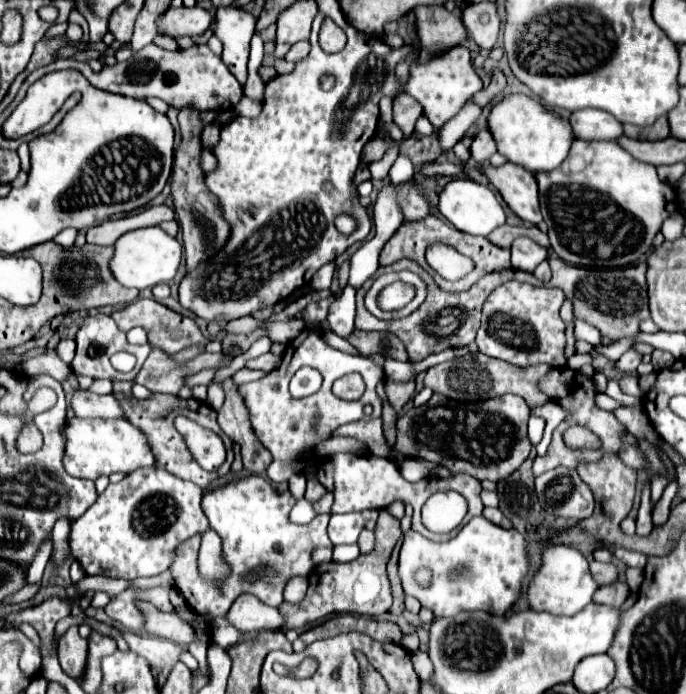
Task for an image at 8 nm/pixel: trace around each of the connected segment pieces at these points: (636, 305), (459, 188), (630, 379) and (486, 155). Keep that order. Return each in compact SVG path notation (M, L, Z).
M554 259L550 267L552 267L552 279L548 283L552 287L562 289L566 299L572 301L576 319L594 325L600 331L600 335L610 341L632 339L640 335L640 321L650 319L646 263L622 269L582 269L562 259Z
M454 179L454 181L446 183L444 189L440 191L438 209L456 229L460 229L468 235L488 237L496 227L502 227L506 223L506 215L504 215L504 209L496 197L496 193L490 187L470 181L470 179Z
M624 375L624 377L620 379L620 389L628 393L628 395L635 397L642 395L642 391L640 391L640 387L638 387L638 375Z
M482 129L482 131L474 137L474 141L472 141L472 145L470 145L470 153L472 153L472 159L474 159L478 165L484 165L484 163L490 161L490 157L496 153L496 141L494 141L494 137L490 135L488 129Z

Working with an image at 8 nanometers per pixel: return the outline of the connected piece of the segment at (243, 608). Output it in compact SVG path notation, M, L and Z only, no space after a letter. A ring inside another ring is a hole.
M242 593L234 605L228 611L228 621L232 621L234 627L238 627L244 633L250 631L262 631L262 629L282 629L286 623L286 617L276 609L260 603L250 593Z

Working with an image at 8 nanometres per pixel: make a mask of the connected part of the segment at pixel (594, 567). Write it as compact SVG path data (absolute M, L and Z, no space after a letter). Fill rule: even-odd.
M596 559L590 561L590 571L592 571L592 577L600 583L600 585L608 585L612 581L618 579L618 567L610 561L610 563L600 563Z

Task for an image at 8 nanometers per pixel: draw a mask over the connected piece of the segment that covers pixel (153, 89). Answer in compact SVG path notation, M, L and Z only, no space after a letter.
M150 45L150 47L136 51L130 57L130 61L118 63L114 67L106 67L100 73L94 73L86 63L80 63L80 61L72 61L72 59L54 61L46 67L38 67L36 71L32 71L28 75L28 79L22 83L16 97L24 97L28 87L32 83L36 83L40 77L48 75L48 71L58 71L58 69L68 69L68 67L78 69L90 81L90 85L96 89L126 95L126 97L138 97L138 99L158 97L158 99L166 101L168 105L174 105L176 109L194 105L200 111L206 111L206 109L228 111L228 109L234 109L242 99L242 85L228 71L222 57L212 53L212 49L208 45L194 45L190 49L176 49L176 51L166 51L156 45Z

